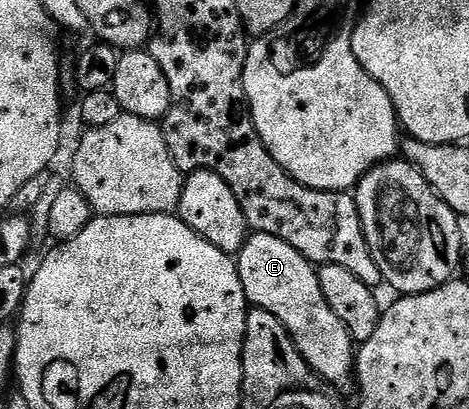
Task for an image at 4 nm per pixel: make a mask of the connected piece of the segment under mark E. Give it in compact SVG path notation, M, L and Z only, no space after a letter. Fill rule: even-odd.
M251 233L236 255L240 280L251 307L272 312L292 336L300 356L314 369L323 383L351 381L354 373L356 343L336 316L320 288L315 263L296 252L292 244L271 234Z

